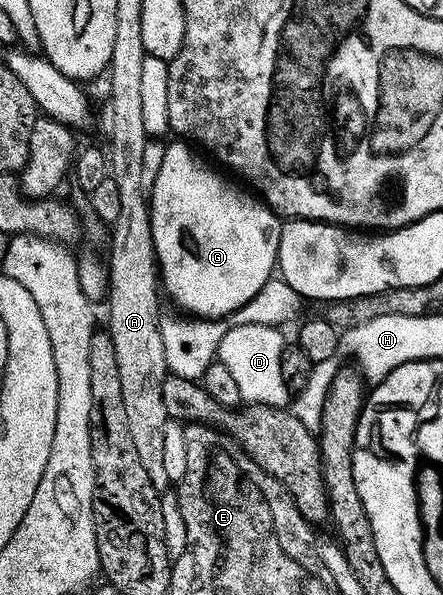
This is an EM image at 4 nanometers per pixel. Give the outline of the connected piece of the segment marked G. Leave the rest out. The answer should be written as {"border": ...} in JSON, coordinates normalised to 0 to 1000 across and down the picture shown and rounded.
{"border":[[[381,239],[370,249],[366,284],[357,284],[339,323],[357,462],[375,496],[379,487],[381,499],[400,511],[388,509],[409,524],[454,536],[501,536],[564,508],[605,469],[616,467],[637,368],[603,341],[582,338],[576,326],[540,321],[528,309],[497,301],[494,291],[476,287],[422,239],[388,239],[397,240]]]}

